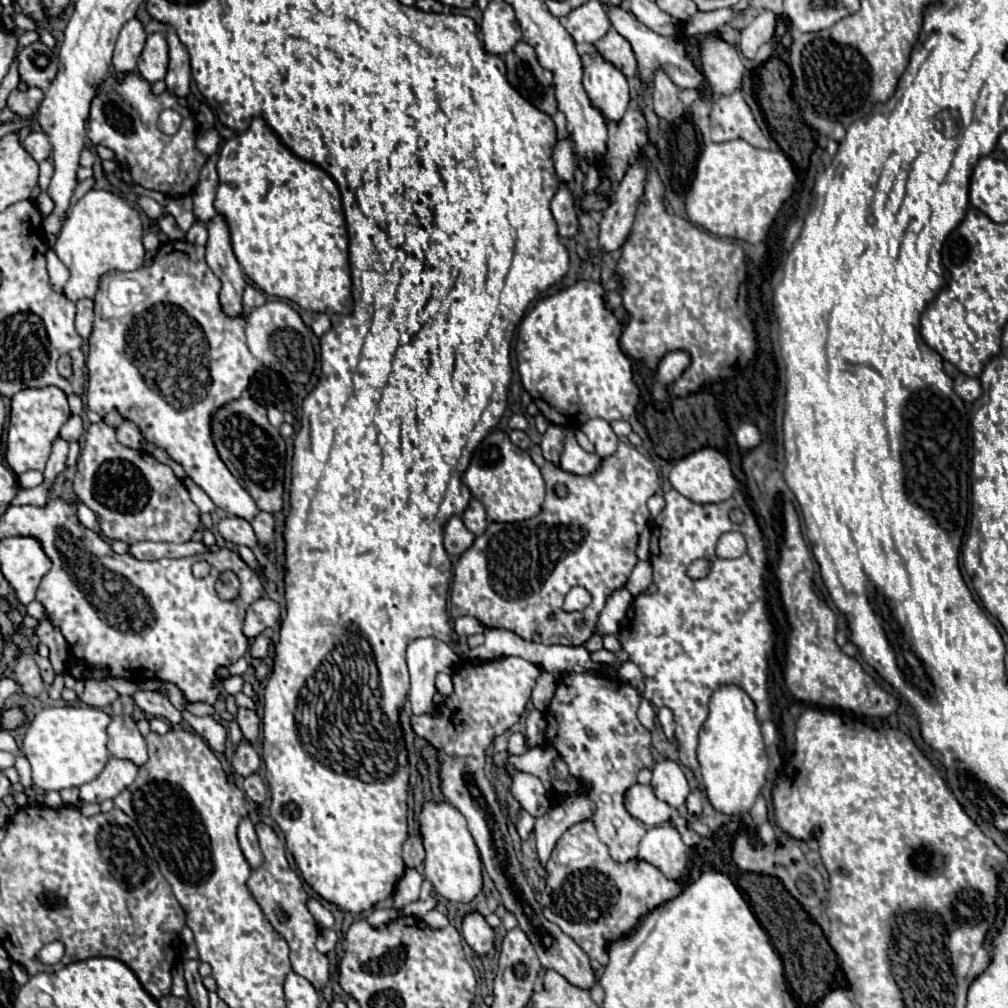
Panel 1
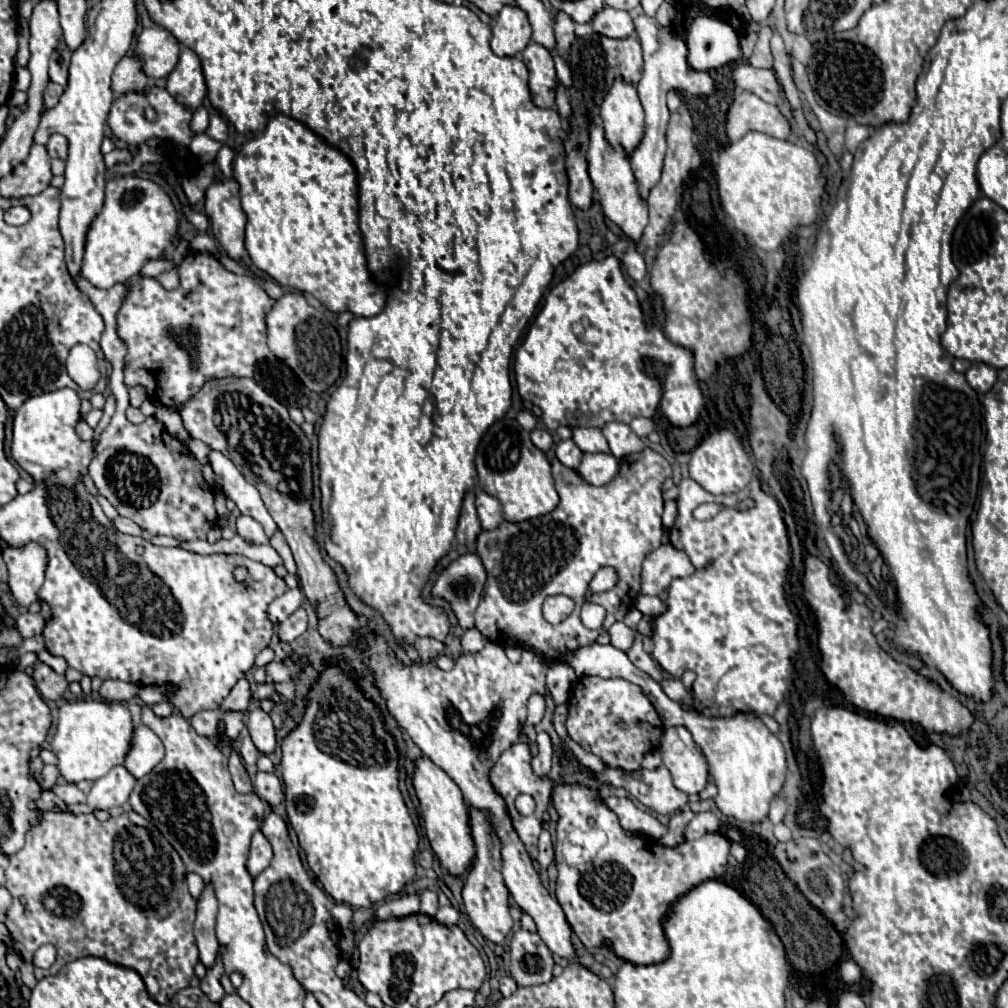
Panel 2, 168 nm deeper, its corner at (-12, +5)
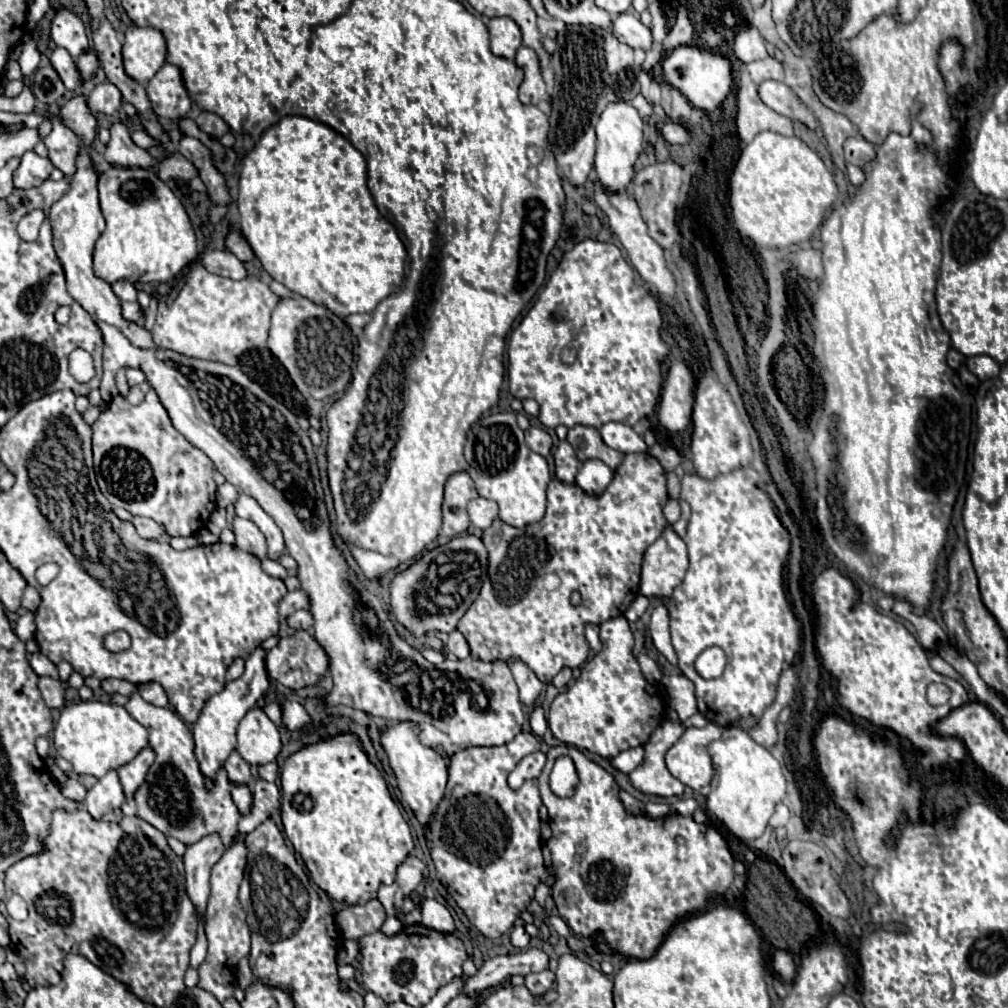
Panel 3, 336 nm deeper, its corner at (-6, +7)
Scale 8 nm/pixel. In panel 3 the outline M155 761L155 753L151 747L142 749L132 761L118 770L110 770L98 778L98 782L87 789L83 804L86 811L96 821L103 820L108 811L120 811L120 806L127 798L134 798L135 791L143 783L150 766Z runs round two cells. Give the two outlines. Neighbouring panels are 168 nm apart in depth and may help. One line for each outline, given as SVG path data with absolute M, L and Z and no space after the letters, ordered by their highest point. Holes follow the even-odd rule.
M149 746L142 749L132 761L117 770L125 797L134 798L135 791L145 782L148 770L154 761L155 753Z
M110 770L106 775L98 778L98 782L87 789L83 804L86 811L96 821L103 820L108 811L120 811L120 806L125 802L124 791L118 777L117 770Z

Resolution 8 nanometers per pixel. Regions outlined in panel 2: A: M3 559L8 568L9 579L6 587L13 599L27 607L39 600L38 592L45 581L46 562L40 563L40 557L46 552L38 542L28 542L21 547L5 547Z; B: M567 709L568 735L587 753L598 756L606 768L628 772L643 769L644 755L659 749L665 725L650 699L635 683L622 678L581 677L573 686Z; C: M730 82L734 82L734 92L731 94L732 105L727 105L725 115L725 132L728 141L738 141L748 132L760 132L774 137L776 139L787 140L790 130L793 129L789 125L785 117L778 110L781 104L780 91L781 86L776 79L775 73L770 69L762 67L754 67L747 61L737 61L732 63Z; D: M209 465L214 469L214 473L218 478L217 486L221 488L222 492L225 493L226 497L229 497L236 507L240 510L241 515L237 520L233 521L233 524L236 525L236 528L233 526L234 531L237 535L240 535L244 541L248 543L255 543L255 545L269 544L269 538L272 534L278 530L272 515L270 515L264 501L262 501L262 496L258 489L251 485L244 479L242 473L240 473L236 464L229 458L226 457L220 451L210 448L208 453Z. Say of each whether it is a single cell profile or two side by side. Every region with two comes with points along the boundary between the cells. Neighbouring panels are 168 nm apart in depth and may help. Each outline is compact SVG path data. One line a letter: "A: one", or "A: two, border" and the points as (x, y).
A: one
B: one
C: two, border (735, 88), (739, 87), (743, 90), (754, 92), (764, 100), (777, 106)
D: two, border (241, 514), (251, 516), (269, 537)

